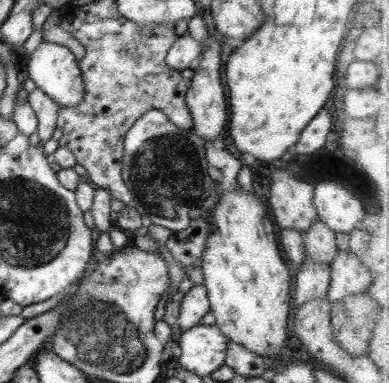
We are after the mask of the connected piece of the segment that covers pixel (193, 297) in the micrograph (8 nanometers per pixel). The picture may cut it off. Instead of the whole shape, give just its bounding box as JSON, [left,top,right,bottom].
[177,284,209,331]

